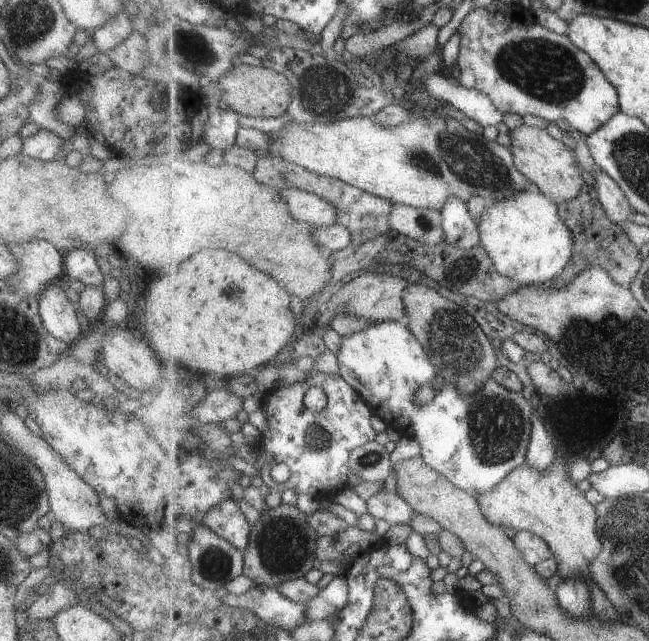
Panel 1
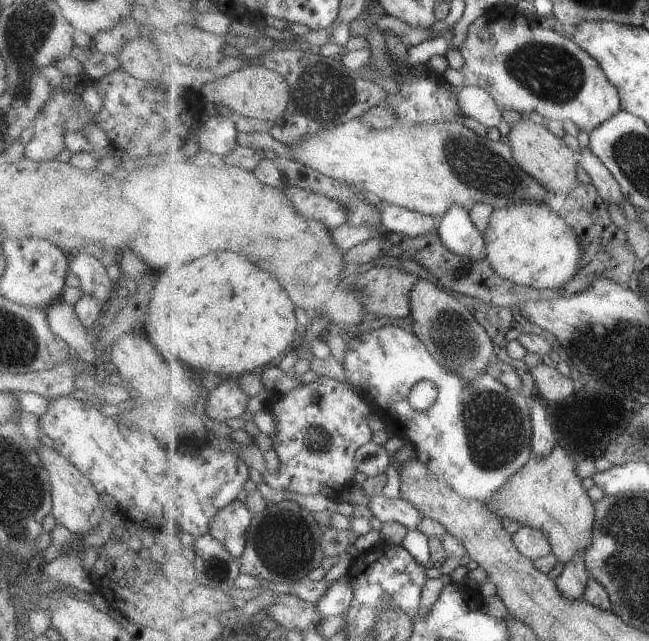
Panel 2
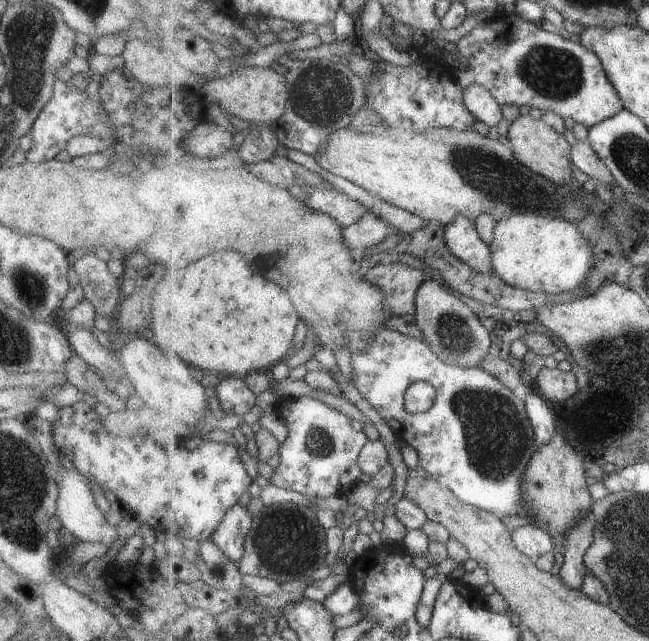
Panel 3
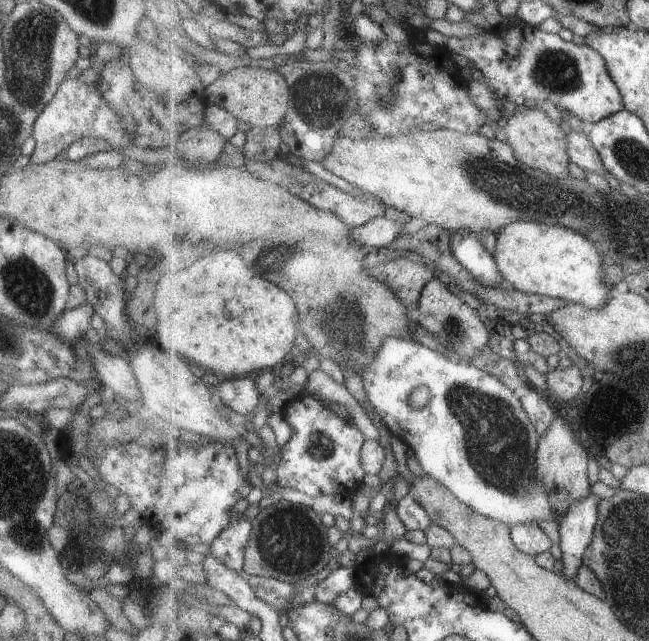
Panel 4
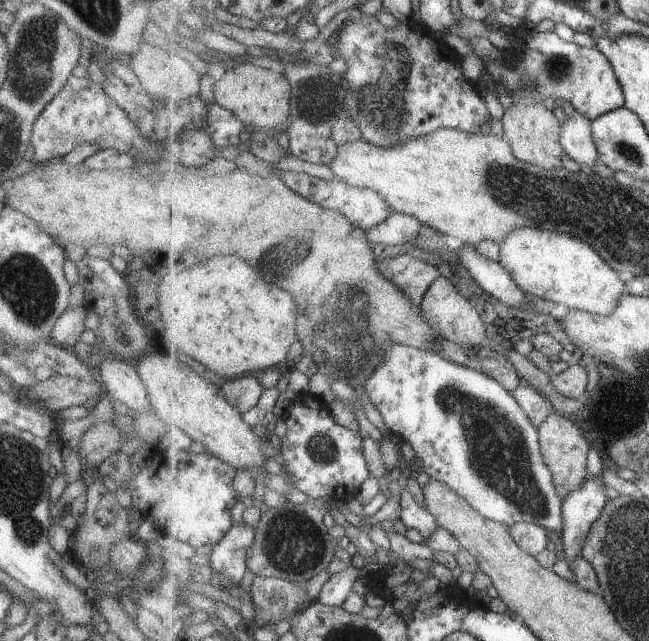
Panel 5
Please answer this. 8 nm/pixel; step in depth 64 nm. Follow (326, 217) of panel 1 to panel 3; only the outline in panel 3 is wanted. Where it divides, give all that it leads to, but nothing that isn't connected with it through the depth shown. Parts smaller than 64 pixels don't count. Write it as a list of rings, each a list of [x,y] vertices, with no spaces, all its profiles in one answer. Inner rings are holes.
[[[295,185],[289,188],[289,192],[291,192],[291,196],[297,198],[299,202],[303,202],[312,211],[320,211],[335,218],[343,228],[361,222],[367,216],[373,216],[365,204],[347,196],[343,191]]]

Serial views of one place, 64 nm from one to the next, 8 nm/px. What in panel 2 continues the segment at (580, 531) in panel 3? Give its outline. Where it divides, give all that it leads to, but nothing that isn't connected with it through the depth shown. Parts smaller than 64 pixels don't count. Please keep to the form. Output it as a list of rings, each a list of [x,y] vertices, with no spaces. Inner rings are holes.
[[[583,551],[577,559],[566,564],[563,572],[556,578],[559,592],[567,600],[585,600],[587,586],[591,580],[589,569],[586,565],[586,551]]]

